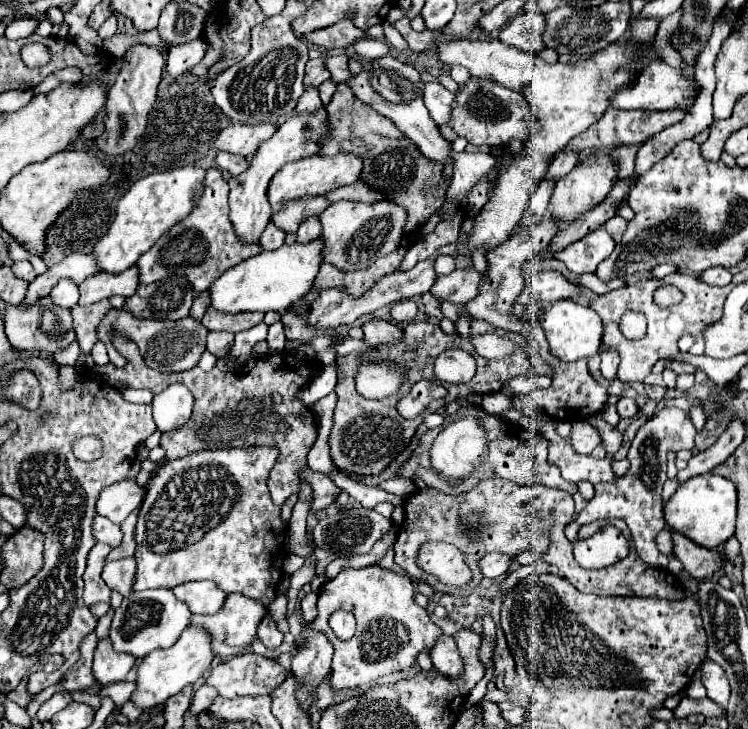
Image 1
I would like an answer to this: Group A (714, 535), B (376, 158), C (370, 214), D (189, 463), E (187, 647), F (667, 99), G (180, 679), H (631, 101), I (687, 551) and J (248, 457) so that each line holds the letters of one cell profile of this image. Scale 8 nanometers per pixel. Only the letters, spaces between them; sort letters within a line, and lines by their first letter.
A
B
C
D J
E G
F H
I

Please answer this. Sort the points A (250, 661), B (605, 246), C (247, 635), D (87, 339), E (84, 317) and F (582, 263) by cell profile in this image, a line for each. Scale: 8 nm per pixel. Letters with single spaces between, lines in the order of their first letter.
A
B F
C
D E

